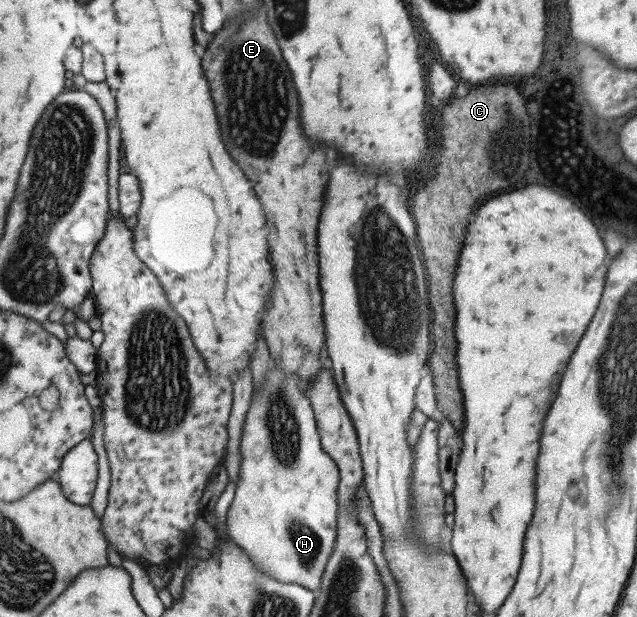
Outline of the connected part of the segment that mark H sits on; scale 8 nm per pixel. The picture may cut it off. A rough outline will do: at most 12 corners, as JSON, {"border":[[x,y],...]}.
{"border":[[296,375],[251,396],[229,538],[316,591],[338,468]]}

